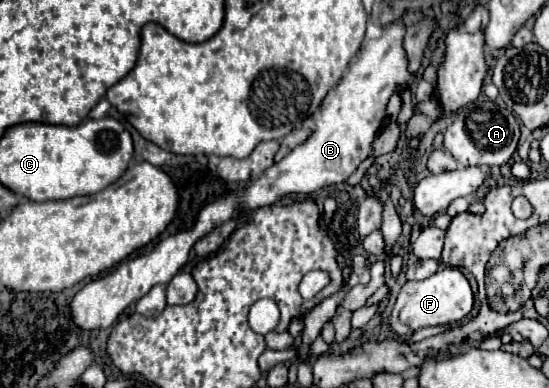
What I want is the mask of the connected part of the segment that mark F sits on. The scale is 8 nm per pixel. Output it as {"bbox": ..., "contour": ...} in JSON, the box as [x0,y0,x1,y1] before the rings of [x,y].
{"bbox":[390,267,474,337],"contour":[[[446,267],[442,271],[436,271],[428,279],[404,283],[396,299],[396,309],[392,309],[392,315],[390,315],[390,327],[392,331],[396,331],[396,335],[406,337],[420,327],[452,325],[470,313],[472,303],[474,303],[474,295],[468,279],[458,269]]]}

